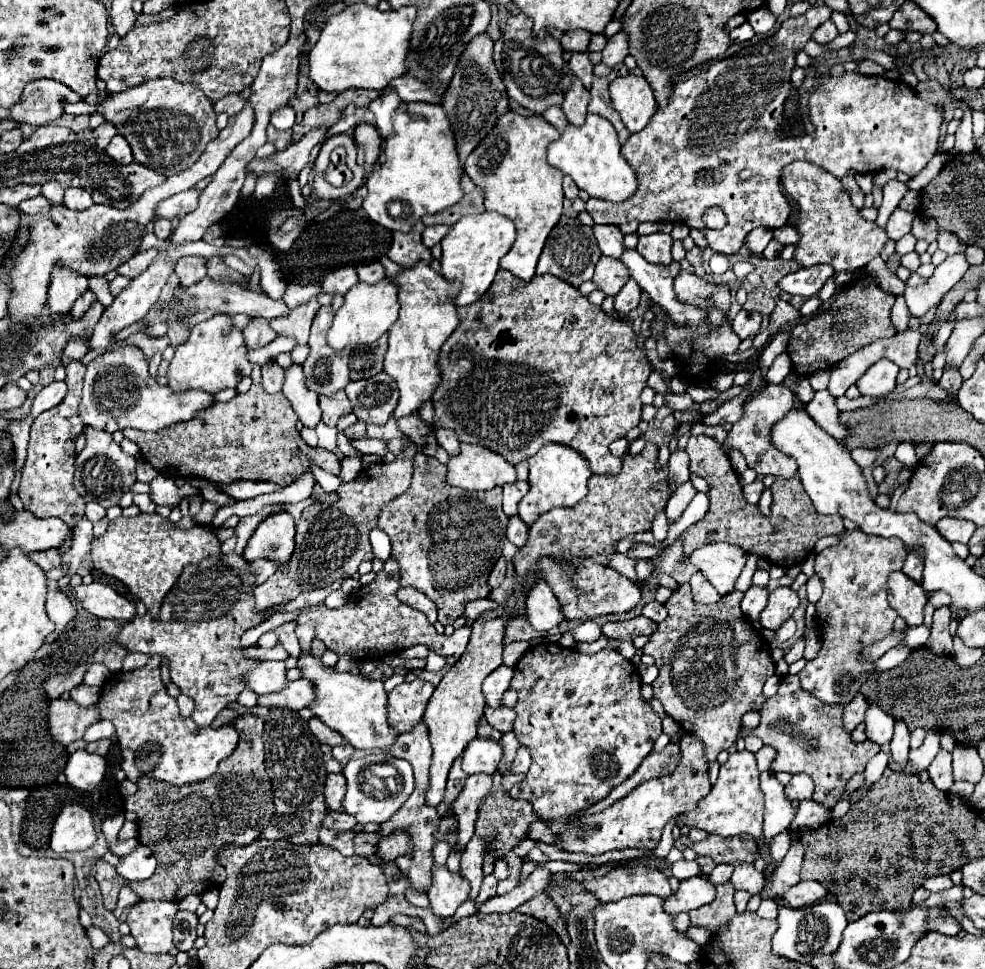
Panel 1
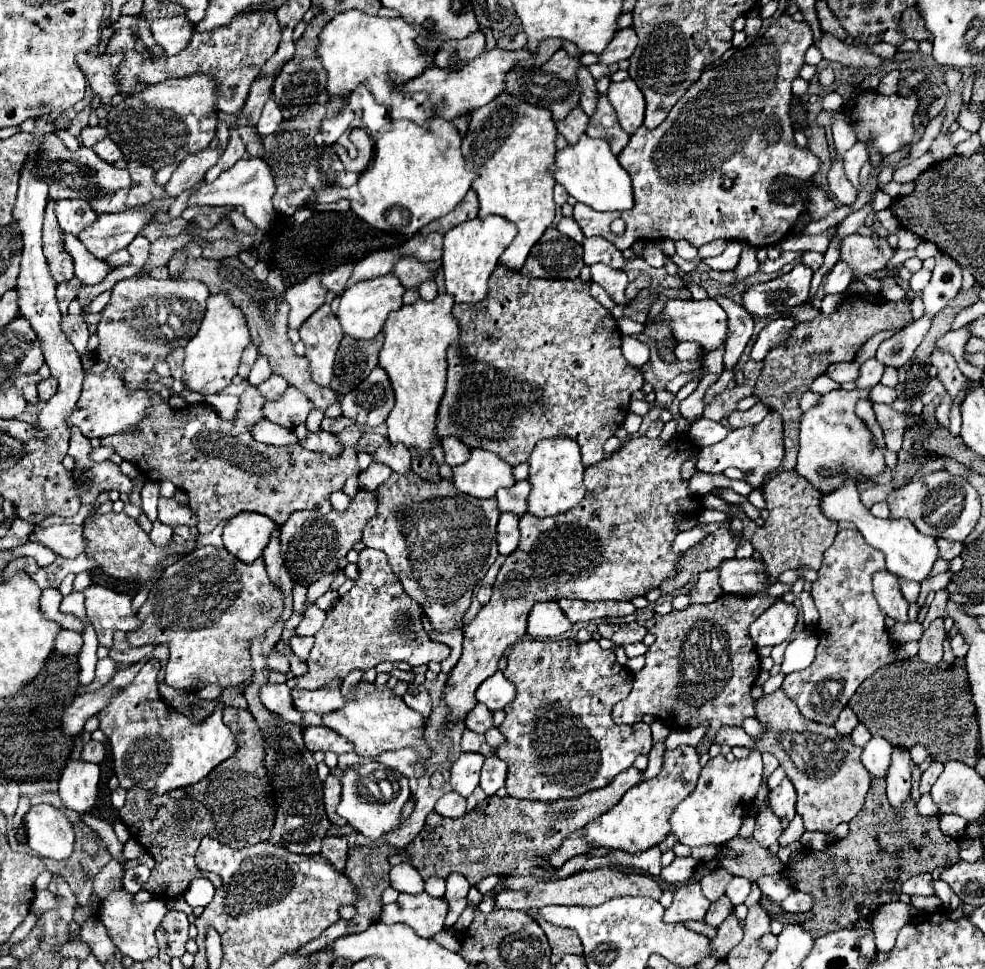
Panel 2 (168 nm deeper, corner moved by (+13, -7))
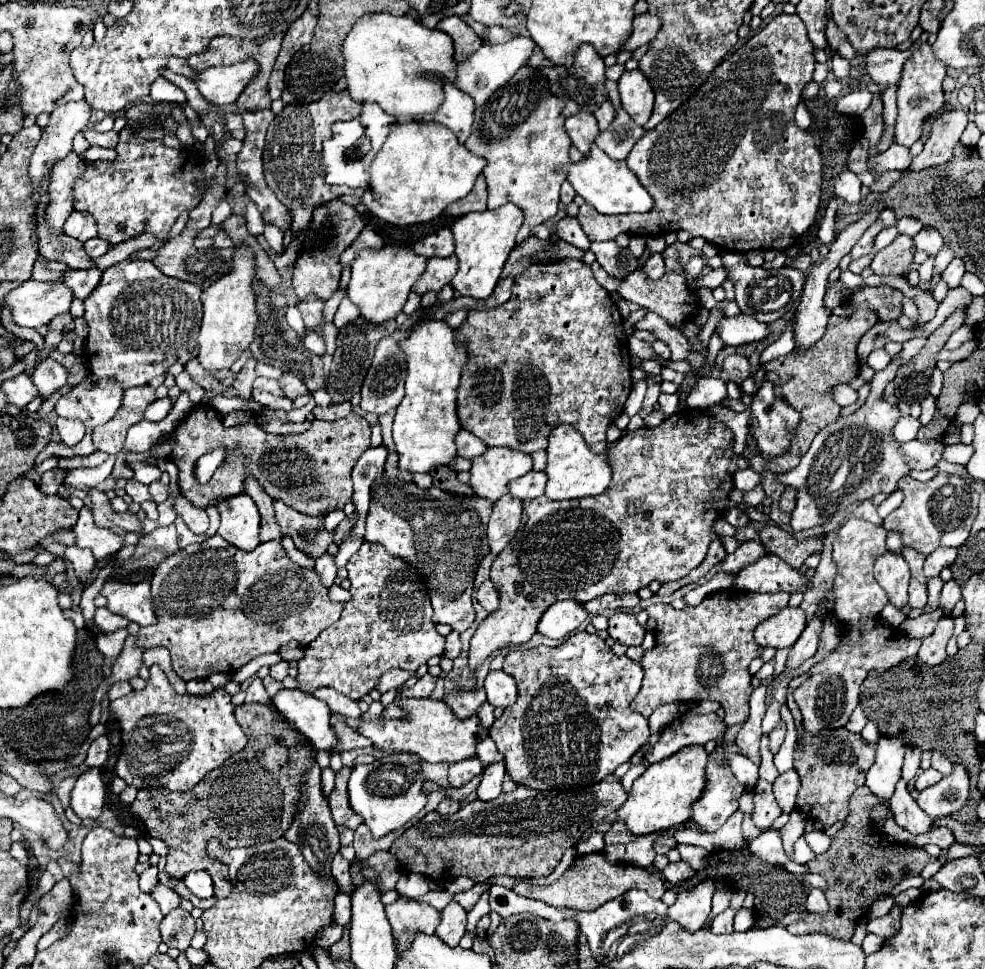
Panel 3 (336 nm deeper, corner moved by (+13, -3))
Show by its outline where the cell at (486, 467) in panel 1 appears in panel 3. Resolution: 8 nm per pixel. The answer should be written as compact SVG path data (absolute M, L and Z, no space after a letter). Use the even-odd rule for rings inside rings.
M487 448L471 460L469 486L475 496L499 500L507 494L507 484L533 468L531 456L509 448Z

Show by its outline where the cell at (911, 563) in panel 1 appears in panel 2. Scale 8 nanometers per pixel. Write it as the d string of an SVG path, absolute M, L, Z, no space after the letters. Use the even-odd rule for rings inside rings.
M899 580L899 584L901 584L901 592L909 600L909 604L917 602L917 596L921 592L921 584L913 582L913 580Z

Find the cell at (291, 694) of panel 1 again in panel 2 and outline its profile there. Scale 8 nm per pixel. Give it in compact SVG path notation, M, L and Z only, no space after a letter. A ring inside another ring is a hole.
M293 688L293 702L295 708L301 712L335 712L345 704L341 696L341 688L319 688L319 690L297 690Z

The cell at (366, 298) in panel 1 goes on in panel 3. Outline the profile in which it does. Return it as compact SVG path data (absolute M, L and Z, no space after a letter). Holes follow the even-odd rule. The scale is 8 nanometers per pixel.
M385 246L381 250L363 250L351 266L351 282L347 286L347 296L353 304L359 306L361 318L379 326L389 320L395 320L397 314L403 310L411 286L425 270L423 256L415 256L409 248Z

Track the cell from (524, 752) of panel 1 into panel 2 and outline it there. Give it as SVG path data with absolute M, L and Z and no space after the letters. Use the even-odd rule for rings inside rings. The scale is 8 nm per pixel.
M491 756L485 760L479 786L487 796L493 796L499 788L505 786L505 776L507 776L507 764L497 756Z

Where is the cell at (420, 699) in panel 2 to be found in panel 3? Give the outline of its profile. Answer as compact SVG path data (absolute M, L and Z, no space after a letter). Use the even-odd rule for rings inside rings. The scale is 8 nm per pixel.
M425 674L425 676L423 676L423 678L419 678L413 686L403 688L403 692L401 692L401 694L409 696L409 698L429 698L429 696L431 696L431 692L433 692L433 688L435 688L435 676Z

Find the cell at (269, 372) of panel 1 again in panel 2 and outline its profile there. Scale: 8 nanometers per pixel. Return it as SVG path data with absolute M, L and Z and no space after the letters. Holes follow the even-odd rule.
M273 374L269 380L265 380L263 384L259 384L257 388L265 396L265 400L277 400L279 396L283 396L283 392L289 388L289 384L281 376Z

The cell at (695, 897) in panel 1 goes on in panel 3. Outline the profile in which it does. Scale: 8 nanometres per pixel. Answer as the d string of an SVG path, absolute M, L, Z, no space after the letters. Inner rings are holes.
M711 880L699 882L695 888L677 894L675 904L669 908L669 918L683 924L687 930L699 930L705 926L711 914L711 898L713 898Z

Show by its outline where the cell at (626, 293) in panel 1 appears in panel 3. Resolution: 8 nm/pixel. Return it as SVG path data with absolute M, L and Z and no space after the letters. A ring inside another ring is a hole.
M651 254L643 266L643 272L647 274L649 280L659 280L665 274L663 266L663 254Z

